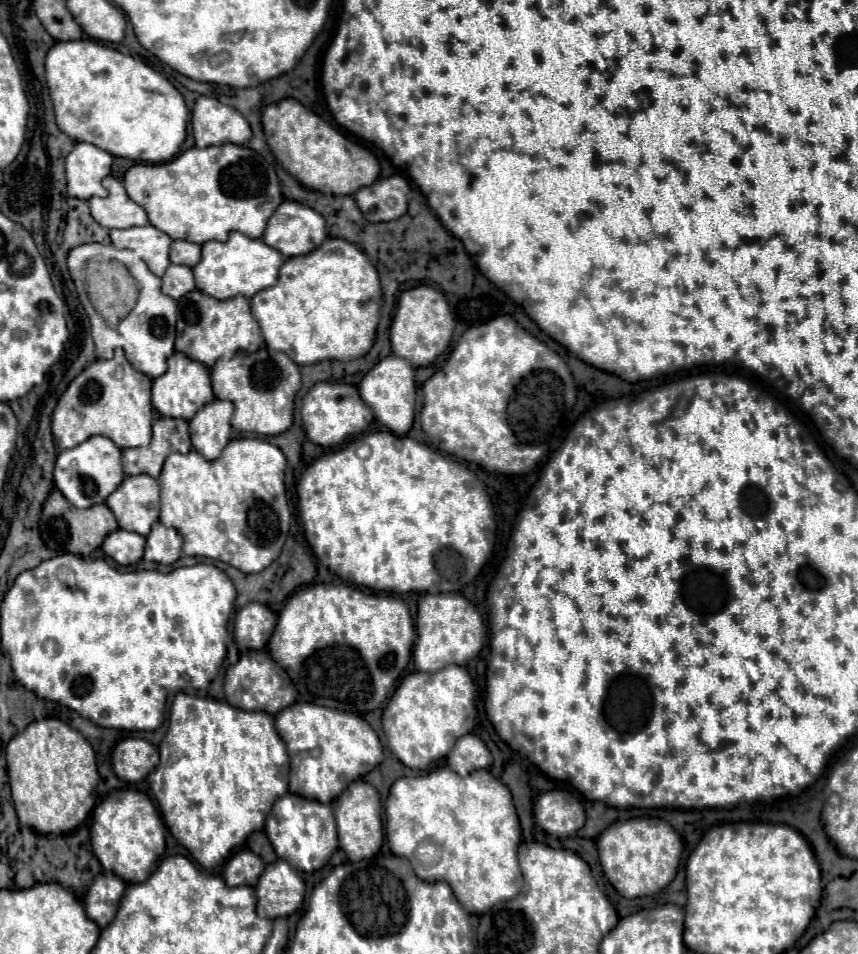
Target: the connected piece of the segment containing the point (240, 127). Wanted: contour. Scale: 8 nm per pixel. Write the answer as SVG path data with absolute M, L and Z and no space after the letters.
M199 96L191 116L195 146L219 146L219 144L247 144L251 138L249 122L231 106L221 104L215 98Z

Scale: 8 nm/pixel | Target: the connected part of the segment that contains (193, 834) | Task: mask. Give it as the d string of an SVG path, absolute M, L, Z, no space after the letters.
M179 692L171 704L169 730L159 746L159 755L157 770L147 777L151 794L175 840L207 870L223 864L251 832L261 830L273 802L287 792L289 758L285 742L273 726L273 716L265 712L249 712L215 698Z

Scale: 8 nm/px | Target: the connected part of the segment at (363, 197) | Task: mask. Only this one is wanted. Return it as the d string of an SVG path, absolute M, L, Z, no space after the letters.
M393 174L389 178L379 178L373 186L365 186L355 192L359 210L371 222L397 220L407 212L409 184L403 176Z

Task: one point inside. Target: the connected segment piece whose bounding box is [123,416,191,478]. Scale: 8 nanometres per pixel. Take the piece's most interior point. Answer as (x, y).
(169, 434)

